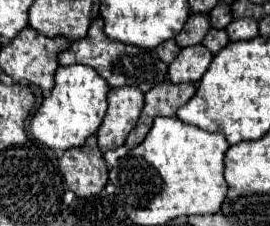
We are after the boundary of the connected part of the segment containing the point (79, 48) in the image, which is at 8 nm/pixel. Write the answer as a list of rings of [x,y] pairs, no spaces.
[[[96,17],[90,23],[88,35],[84,39],[72,41],[70,47],[60,53],[58,63],[60,65],[74,65],[74,63],[88,65],[96,73],[100,73],[100,77],[104,77],[110,87],[136,85],[142,93],[150,91],[154,85],[160,85],[162,81],[168,81],[168,75],[166,75],[168,65],[158,59],[154,49],[142,49],[142,47],[136,47],[136,45],[126,45],[126,43],[120,43],[120,41],[112,41],[104,35],[102,27],[104,27],[104,21],[100,17]]]

